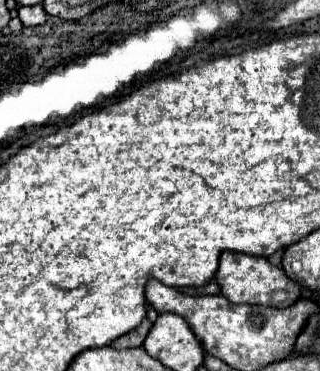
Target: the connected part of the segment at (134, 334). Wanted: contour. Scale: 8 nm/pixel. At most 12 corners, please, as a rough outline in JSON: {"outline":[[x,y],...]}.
{"outline":[[144,318],[140,326],[114,340],[110,346],[136,348],[142,346],[150,332],[150,322]]}

